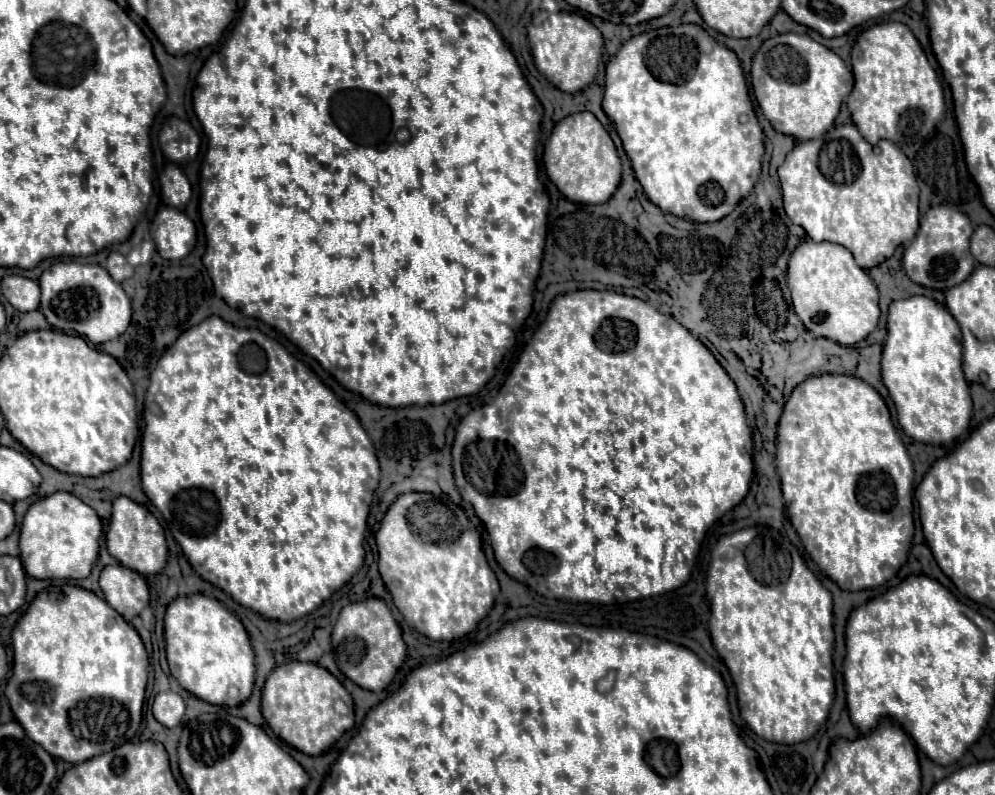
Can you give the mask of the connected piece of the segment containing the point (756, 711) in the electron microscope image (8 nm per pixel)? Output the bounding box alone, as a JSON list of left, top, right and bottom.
[707,525,835,745]

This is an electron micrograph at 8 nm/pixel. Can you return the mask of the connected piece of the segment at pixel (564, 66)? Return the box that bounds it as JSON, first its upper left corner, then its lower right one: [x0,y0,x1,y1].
[527,9,603,93]

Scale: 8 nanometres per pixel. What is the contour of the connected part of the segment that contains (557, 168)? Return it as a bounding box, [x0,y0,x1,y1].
[543,111,623,205]

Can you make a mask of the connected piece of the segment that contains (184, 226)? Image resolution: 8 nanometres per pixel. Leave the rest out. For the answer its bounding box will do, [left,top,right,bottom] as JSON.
[151,207,195,259]

